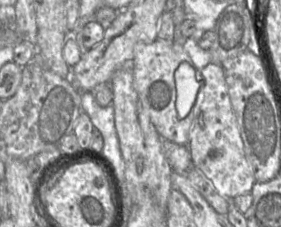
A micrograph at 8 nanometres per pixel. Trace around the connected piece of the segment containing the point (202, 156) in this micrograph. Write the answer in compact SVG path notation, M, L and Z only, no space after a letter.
M209 63L201 70L198 69L197 79L200 82L200 90L196 101L196 118L187 144L192 166L197 168L217 192L227 199L249 193L256 180L244 152L224 69L221 64Z

